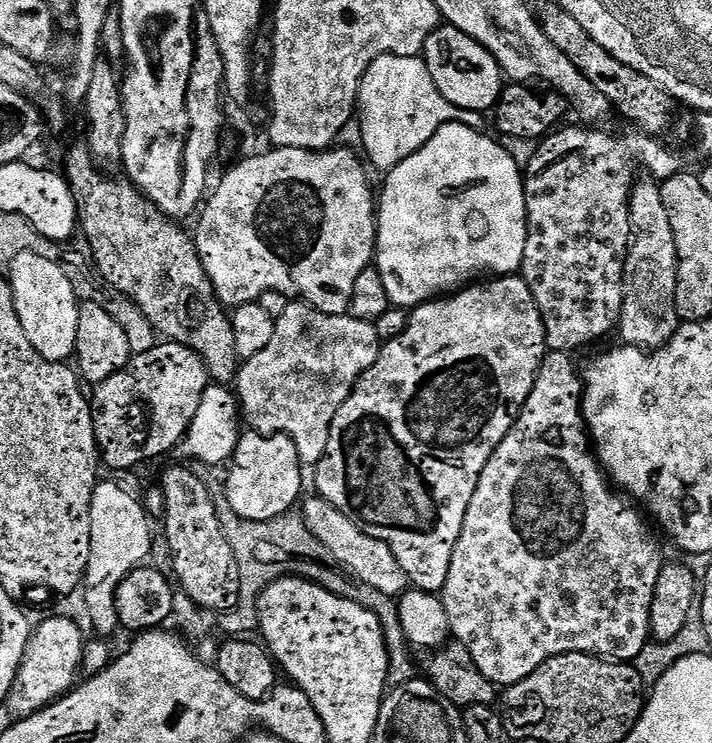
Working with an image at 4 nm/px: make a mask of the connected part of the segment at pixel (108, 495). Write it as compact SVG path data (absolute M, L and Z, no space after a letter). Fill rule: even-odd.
M104 479L97 483L90 506L90 558L82 581L86 606L90 606L90 622L97 637L111 637L111 632L120 628L118 602L116 601L118 586L135 568L141 567L147 561L144 559L152 552L152 528L148 523L150 523L150 517L145 505L141 501L139 504L122 485Z

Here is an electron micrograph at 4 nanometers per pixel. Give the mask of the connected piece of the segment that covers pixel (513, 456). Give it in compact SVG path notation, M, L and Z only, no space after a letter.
M549 351L540 363L534 390L530 390L526 406L522 406L520 416L514 422L510 434L502 438L498 450L494 450L490 462L486 462L486 470L482 470L478 478L474 498L470 498L470 510L466 510L466 522L462 526L458 546L454 546L454 558L450 558L450 574L446 574L446 582L442 589L442 599L452 627L451 635L462 646L466 646L470 664L473 664L484 675L483 679L493 686L514 685L522 678L534 674L534 670L538 670L538 666L542 666L550 658L567 652L586 652L594 656L615 658L620 662L632 662L637 659L635 656L650 644L650 606L654 602L658 574L666 560L665 557L660 557L660 544L656 541L655 534L648 529L649 521L642 515L641 509L627 495L610 486L600 461L596 459L595 451L590 447L582 403L584 378L581 369L576 369L572 359L574 356L571 352Z

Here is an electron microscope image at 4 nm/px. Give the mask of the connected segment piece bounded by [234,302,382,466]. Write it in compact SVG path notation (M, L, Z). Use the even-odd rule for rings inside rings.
M289 302L282 318L276 320L274 339L259 354L254 354L254 358L243 361L236 373L234 392L247 427L263 436L288 436L298 450L301 465L314 466L326 454L334 414L338 414L342 402L350 398L362 374L366 374L378 358L382 339L376 328L373 321L359 320L351 314L331 316L322 314L307 302Z

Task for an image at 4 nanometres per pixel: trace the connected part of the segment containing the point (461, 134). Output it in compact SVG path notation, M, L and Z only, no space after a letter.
M459 122L444 124L410 158L406 158L398 167L383 177L384 189L378 192L378 211L376 213L376 254L374 266L382 274L382 282L386 286L389 305L405 310L411 310L419 305L428 303L443 297L449 290L459 289L469 283L468 276L475 272L488 272L484 274L495 274L497 277L510 276L519 273L524 266L524 251L526 250L526 238L528 237L528 215L526 214L526 194L524 193L524 173L522 164L515 160L502 145L499 139L491 140L487 131L479 128L471 128Z

